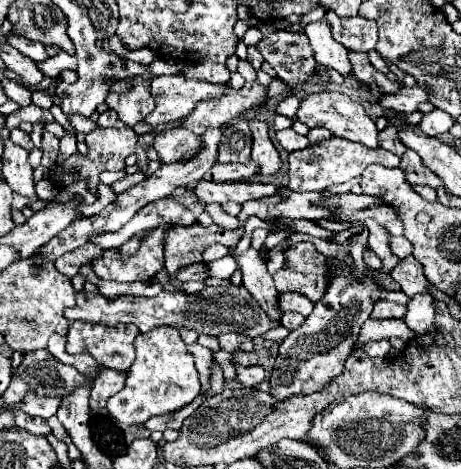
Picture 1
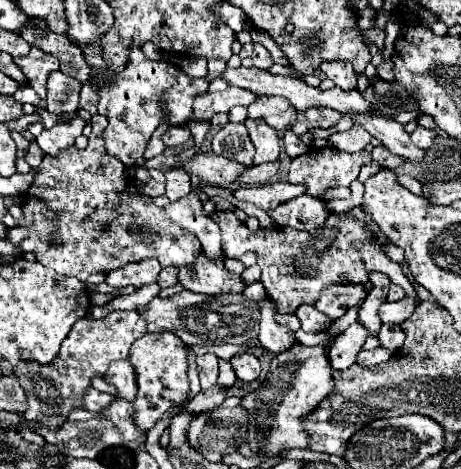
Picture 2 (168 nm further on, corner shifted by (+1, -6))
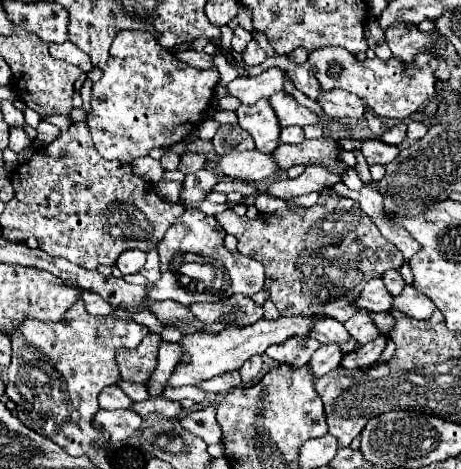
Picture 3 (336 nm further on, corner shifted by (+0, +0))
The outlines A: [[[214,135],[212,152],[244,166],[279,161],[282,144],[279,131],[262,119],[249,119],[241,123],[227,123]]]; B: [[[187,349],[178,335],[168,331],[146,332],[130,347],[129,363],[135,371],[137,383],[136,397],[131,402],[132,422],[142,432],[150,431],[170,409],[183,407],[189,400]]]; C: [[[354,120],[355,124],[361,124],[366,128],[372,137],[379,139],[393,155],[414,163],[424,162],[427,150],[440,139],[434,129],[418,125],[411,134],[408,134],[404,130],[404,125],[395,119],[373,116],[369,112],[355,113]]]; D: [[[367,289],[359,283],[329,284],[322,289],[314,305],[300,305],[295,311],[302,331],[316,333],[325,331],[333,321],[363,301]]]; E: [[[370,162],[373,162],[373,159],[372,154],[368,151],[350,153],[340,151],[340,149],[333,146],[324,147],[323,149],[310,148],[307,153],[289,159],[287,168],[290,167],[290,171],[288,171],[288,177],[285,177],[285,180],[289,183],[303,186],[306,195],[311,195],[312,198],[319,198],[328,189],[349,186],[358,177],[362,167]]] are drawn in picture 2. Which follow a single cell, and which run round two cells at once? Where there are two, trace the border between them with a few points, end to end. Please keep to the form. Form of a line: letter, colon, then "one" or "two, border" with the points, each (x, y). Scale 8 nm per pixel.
A: two, border (244, 123), (254, 147), (253, 163)
B: one
C: two, border (410, 134), (410, 139), (417, 146), (426, 150)
D: two, border (313, 305), (322, 313), (332, 322)
E: one

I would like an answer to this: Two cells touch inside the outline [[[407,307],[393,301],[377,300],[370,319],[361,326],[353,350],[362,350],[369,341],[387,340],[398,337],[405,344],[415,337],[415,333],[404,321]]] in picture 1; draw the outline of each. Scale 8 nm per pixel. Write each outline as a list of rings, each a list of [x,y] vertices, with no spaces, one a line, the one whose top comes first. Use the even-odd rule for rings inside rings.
[[[377,300],[370,318],[372,319],[404,319],[407,307],[393,301]]]
[[[368,319],[361,326],[353,350],[362,350],[369,341],[387,340],[398,337],[405,344],[415,337],[415,333],[406,325],[404,319]]]

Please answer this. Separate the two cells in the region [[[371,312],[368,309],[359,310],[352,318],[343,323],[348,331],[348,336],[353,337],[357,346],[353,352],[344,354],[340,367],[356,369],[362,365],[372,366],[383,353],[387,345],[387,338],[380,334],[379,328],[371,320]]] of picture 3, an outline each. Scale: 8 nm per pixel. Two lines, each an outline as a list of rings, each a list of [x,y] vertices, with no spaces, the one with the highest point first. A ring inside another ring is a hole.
[[[368,309],[359,310],[352,318],[343,323],[348,331],[348,336],[353,337],[357,343],[355,350],[362,348],[365,343],[375,340],[380,334],[379,328],[371,320],[371,312]]]
[[[379,334],[375,340],[362,345],[362,348],[344,354],[340,361],[340,367],[356,369],[362,367],[362,365],[372,366],[379,360],[379,356],[383,353],[386,345],[387,338],[385,338],[385,335]]]

